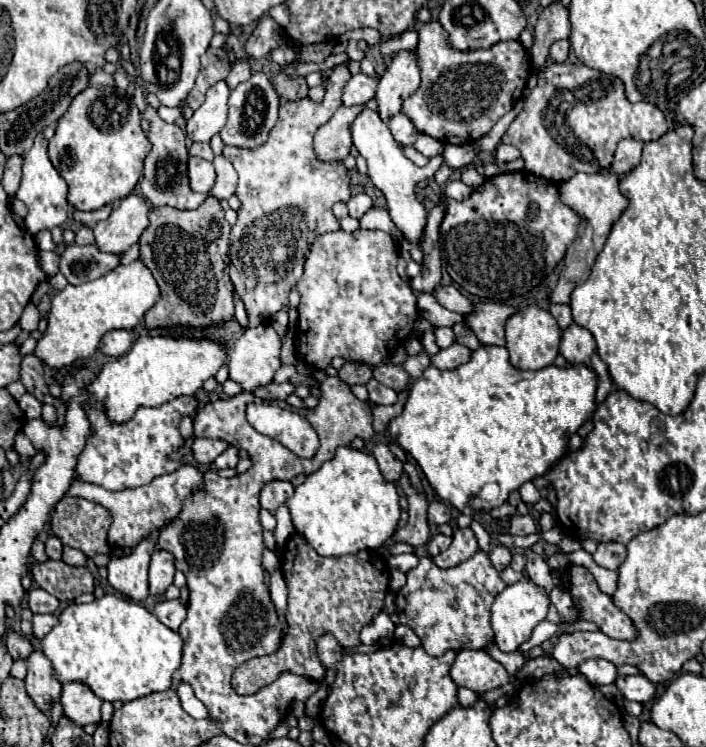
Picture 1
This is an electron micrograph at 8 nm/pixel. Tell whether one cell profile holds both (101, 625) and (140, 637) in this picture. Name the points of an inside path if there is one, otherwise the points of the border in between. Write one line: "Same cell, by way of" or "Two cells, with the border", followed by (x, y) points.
Same cell, by way of (113, 615), (126, 631), (143, 634)

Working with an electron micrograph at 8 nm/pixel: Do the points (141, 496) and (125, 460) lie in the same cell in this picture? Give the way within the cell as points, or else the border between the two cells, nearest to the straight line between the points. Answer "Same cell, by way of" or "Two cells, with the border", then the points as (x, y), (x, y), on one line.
Two cells, with the border (92, 483), (104, 487), (108, 491), (120, 492), (124, 489), (142, 487), (142, 485), (147, 485), (156, 477), (174, 472)

